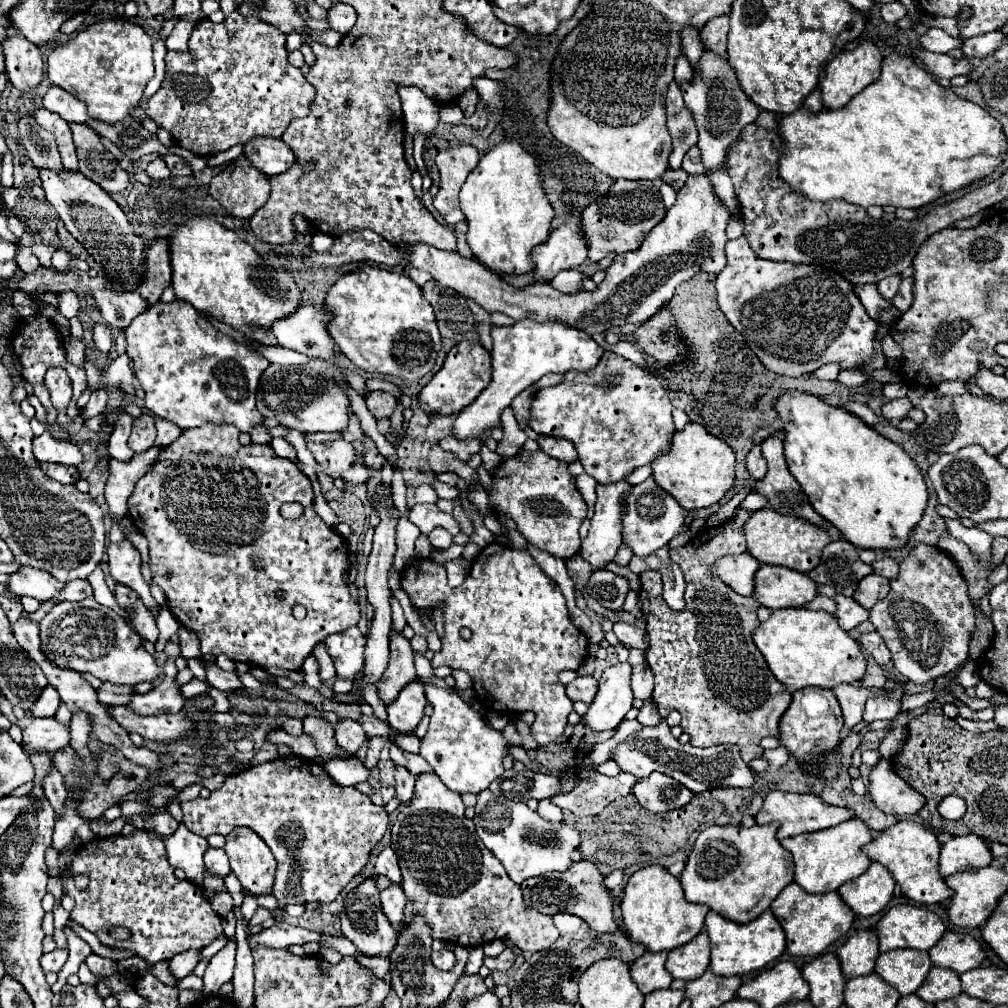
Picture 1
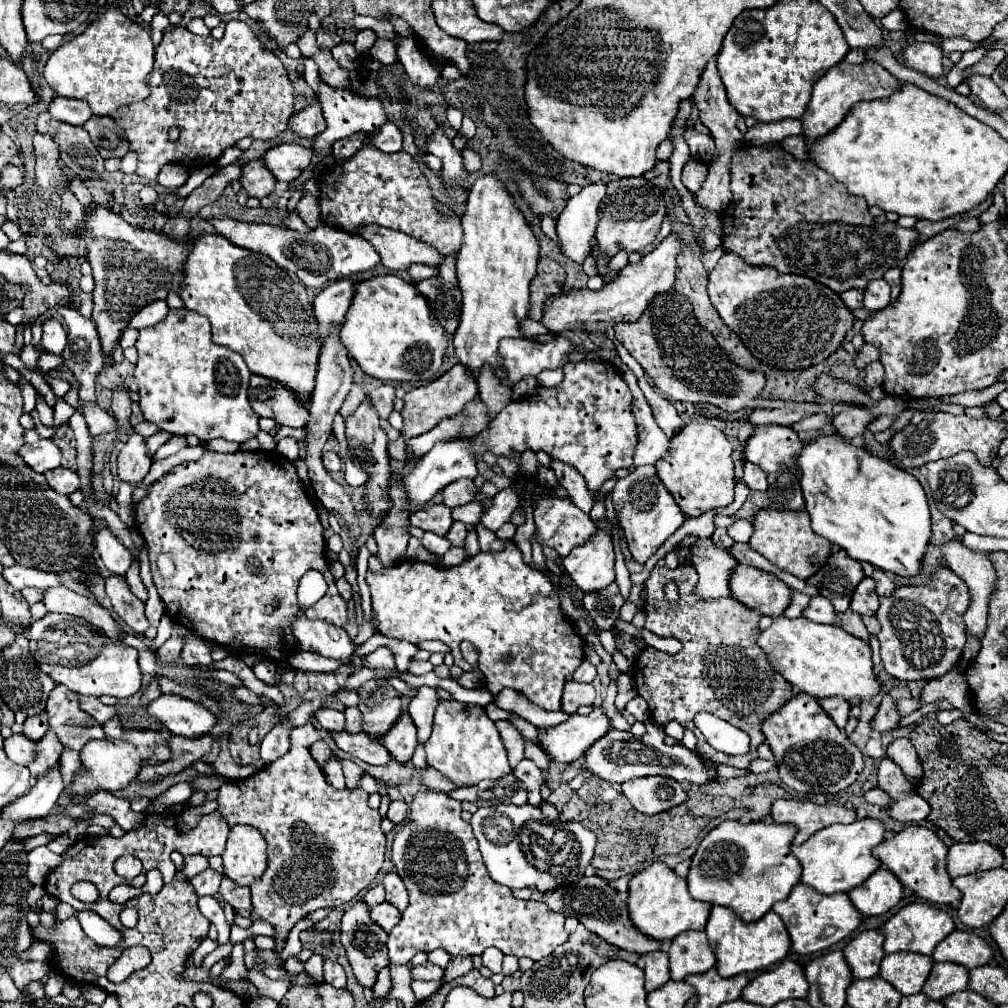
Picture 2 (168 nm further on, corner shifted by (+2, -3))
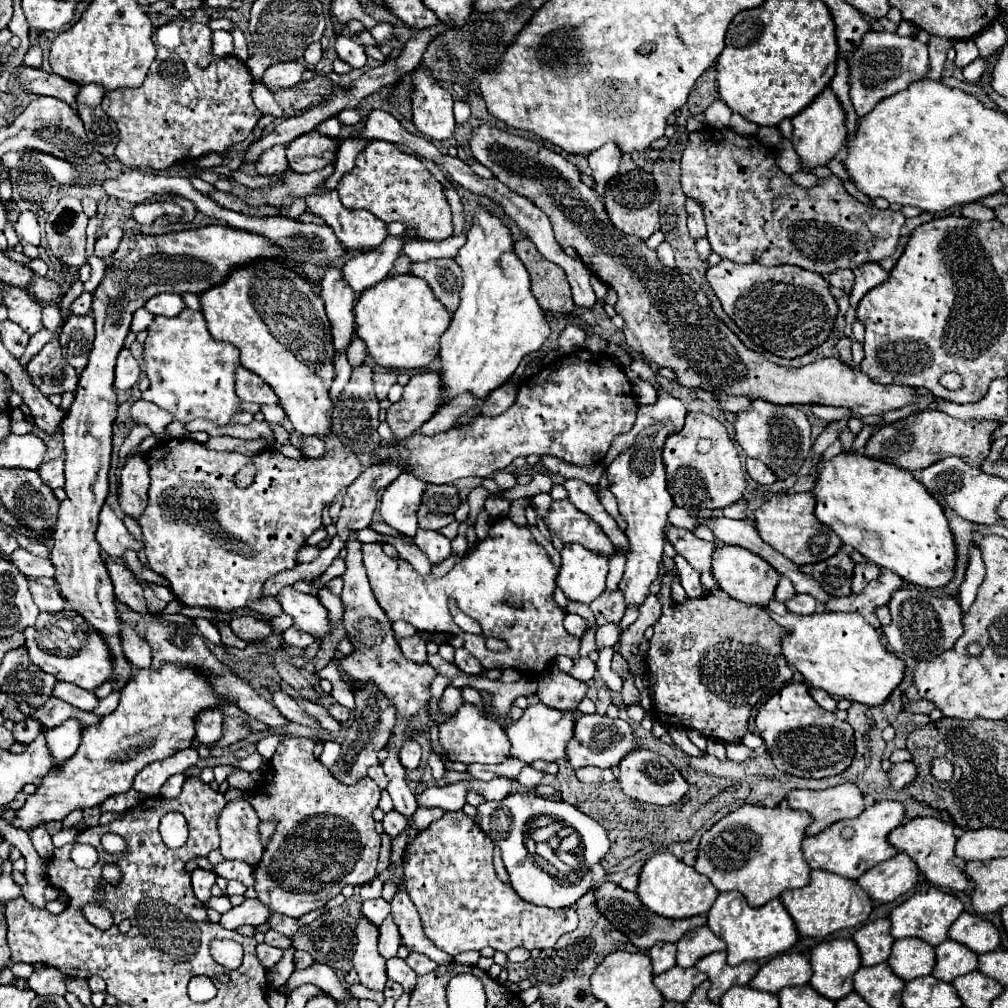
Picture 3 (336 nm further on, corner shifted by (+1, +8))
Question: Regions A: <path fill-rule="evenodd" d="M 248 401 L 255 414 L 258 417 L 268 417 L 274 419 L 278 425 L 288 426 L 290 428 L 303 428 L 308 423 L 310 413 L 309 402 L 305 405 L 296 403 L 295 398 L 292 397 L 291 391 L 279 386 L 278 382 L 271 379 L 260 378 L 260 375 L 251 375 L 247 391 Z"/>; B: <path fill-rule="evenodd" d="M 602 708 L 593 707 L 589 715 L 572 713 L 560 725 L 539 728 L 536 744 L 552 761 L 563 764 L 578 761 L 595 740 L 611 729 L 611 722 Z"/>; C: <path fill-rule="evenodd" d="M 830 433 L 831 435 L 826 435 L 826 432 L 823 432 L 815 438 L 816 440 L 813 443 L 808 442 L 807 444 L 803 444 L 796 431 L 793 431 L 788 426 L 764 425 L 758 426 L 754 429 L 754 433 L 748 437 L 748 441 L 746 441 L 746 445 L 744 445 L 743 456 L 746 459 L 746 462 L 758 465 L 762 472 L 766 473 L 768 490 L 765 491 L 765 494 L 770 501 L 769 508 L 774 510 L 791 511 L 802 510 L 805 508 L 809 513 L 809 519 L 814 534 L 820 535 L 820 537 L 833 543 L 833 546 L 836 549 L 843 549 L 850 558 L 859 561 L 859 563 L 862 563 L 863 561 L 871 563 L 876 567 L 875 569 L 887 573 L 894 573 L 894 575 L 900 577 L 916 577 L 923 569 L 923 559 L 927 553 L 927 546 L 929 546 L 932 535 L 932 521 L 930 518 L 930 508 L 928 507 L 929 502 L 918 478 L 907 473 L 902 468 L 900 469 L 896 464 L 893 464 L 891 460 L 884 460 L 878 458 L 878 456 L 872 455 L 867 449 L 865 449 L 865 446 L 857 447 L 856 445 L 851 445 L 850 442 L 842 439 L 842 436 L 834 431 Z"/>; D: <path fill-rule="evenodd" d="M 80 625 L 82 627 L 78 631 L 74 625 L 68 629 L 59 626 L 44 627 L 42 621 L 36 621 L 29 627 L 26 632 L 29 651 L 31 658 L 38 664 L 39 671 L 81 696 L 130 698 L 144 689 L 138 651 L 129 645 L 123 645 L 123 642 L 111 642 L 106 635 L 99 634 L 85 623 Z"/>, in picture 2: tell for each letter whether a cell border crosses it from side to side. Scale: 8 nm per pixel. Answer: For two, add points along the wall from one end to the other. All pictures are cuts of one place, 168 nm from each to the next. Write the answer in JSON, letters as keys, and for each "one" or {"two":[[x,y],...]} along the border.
{"A":"one","B":"one","C":{"two":[[803,444],[796,460],[801,473],[799,483],[805,507]]},"D":"one"}

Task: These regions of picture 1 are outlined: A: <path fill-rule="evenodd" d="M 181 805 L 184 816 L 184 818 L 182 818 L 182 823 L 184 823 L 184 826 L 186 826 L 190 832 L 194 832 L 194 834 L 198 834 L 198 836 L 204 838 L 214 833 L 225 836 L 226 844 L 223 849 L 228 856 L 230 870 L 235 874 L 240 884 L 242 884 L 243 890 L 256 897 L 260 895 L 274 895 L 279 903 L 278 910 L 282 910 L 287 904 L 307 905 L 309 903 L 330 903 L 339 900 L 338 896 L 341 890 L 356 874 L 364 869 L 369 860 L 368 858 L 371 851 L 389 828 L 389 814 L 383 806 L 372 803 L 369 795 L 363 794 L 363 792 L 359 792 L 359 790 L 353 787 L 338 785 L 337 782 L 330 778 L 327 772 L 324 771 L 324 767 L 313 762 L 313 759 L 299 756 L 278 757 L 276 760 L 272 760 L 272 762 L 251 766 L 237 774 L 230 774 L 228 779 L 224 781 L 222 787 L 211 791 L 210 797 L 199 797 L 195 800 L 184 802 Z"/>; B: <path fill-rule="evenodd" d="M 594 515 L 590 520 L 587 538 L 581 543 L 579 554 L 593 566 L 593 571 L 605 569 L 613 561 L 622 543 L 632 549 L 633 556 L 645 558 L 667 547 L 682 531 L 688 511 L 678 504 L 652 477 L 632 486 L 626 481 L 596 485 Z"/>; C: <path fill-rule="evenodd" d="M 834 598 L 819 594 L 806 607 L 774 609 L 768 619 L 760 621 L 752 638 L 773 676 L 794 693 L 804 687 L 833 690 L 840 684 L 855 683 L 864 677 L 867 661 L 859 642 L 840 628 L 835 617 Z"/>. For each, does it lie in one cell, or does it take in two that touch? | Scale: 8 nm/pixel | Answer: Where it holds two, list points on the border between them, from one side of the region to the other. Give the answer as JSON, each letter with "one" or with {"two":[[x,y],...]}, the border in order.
{"A":{"two":[[225,836],[234,827],[243,825],[249,827],[265,843],[276,863],[272,894]]},"B":{"two":[[633,486],[625,498],[622,518],[623,542]]},"C":{"two":[[804,607],[827,611],[834,616]]}}

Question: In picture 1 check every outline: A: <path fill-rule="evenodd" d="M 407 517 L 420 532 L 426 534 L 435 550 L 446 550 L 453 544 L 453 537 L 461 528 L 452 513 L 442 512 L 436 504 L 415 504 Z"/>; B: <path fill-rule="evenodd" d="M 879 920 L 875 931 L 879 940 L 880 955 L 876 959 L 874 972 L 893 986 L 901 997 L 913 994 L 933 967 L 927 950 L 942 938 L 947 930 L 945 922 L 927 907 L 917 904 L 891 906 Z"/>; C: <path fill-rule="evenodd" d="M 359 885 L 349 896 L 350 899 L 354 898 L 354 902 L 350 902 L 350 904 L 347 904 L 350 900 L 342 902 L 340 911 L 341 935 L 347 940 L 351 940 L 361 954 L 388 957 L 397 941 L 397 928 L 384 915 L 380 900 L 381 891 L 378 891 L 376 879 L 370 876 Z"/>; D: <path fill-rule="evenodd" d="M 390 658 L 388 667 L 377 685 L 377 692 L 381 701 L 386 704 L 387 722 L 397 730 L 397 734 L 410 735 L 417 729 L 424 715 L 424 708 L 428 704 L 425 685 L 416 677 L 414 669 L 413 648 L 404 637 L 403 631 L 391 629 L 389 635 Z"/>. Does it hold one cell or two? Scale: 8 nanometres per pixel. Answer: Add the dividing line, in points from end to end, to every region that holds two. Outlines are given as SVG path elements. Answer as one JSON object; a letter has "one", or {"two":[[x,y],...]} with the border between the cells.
{"A":{"two":[[426,534],[434,527],[441,526],[452,537]]},"B":{"two":[[926,951],[912,948],[896,948],[880,953]]},"C":"one","D":{"two":[[417,679],[412,679],[386,704]]}}

